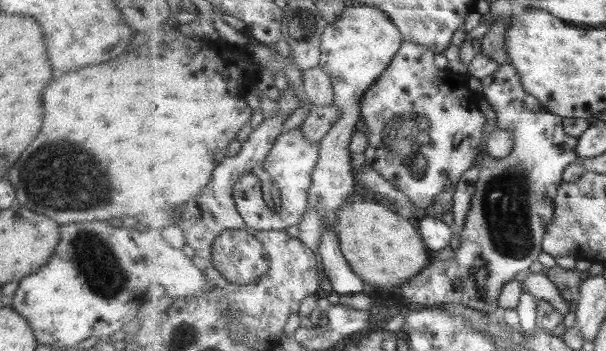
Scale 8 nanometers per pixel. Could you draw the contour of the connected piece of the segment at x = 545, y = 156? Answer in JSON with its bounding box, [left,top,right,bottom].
[401,63,579,314]

